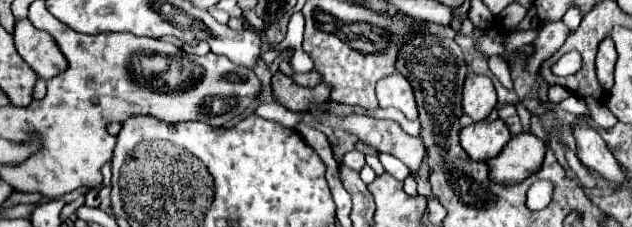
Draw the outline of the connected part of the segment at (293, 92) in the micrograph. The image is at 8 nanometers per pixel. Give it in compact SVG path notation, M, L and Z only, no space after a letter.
M276 72L272 76L272 94L288 110L306 112L310 104L326 102L330 98L330 86L318 84L316 88L302 88L302 86L296 86L288 76Z

